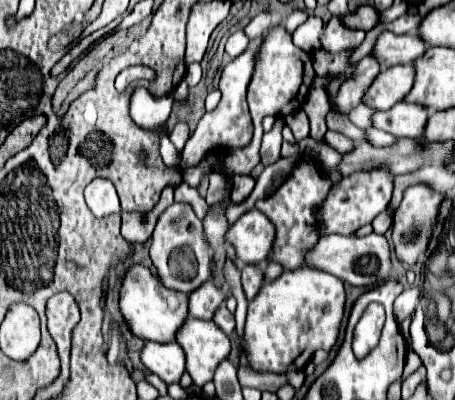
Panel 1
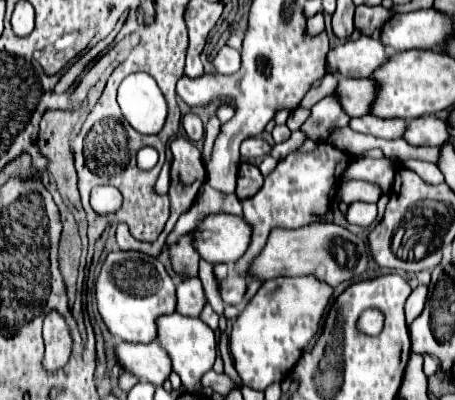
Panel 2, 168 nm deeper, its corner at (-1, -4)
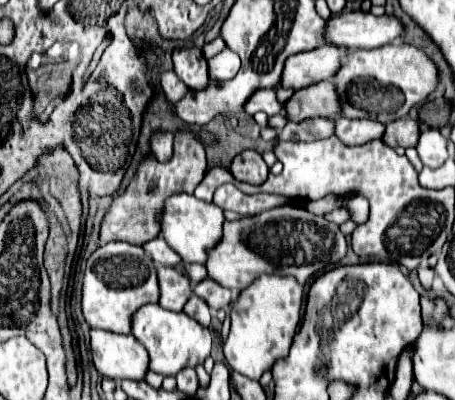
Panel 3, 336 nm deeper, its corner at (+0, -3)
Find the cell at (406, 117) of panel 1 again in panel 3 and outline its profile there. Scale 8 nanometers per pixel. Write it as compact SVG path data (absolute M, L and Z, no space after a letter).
M344 119L336 121L336 137L346 145L360 145L368 139L378 139L386 131L386 125L372 119Z

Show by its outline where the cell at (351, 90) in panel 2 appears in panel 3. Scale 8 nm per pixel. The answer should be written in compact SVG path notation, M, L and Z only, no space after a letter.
M320 81L298 89L286 103L288 121L304 121L310 117L336 117L340 113L340 97L332 81Z

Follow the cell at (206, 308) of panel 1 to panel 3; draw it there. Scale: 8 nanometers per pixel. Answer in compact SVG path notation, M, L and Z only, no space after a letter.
M162 267L160 271L160 305L168 311L182 311L184 303L192 295L190 279L174 267Z

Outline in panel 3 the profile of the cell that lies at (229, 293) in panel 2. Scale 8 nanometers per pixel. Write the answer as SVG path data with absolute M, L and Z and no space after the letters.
M210 277L200 281L200 283L196 283L194 295L202 297L210 305L210 309L224 309L224 307L228 307L228 303L232 299L232 291L222 287L220 283L216 283Z

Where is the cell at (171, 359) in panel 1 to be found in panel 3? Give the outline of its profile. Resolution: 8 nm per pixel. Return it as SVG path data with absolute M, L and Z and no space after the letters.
M102 329L90 331L92 361L100 375L122 379L144 379L148 373L148 351L134 335L118 335Z

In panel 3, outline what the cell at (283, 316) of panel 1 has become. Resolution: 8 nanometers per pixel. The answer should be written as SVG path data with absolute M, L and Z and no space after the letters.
M264 275L246 287L232 309L232 327L224 341L226 363L248 379L258 381L264 371L270 371L278 359L284 359L290 351L292 339L302 323L302 305L306 299L306 287L290 275Z

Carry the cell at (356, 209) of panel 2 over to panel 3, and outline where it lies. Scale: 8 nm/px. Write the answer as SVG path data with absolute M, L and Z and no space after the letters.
M340 207L340 209L334 209L332 213L328 213L326 219L332 221L332 223L336 223L336 225L342 225L342 223L346 223L346 221L352 219L352 213L350 213L348 207Z

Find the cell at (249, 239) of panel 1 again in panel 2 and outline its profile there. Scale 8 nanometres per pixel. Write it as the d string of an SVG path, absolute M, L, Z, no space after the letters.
M209 214L189 236L193 236L193 248L197 248L199 258L213 264L231 264L245 254L251 238L249 228L241 216Z

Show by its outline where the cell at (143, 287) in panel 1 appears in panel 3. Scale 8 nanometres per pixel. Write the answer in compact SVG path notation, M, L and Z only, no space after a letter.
M112 241L98 247L90 255L82 287L82 313L92 329L104 329L128 335L132 333L134 313L142 305L158 301L160 301L160 285L156 265L142 247L124 241Z

